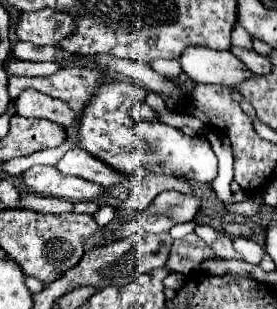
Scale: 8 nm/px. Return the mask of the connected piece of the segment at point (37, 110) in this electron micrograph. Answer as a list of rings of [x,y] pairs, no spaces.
[[[33,88],[21,92],[17,98],[17,114],[25,118],[45,118],[63,126],[65,130],[69,130],[77,120],[77,114],[69,108],[69,104],[45,96]]]

